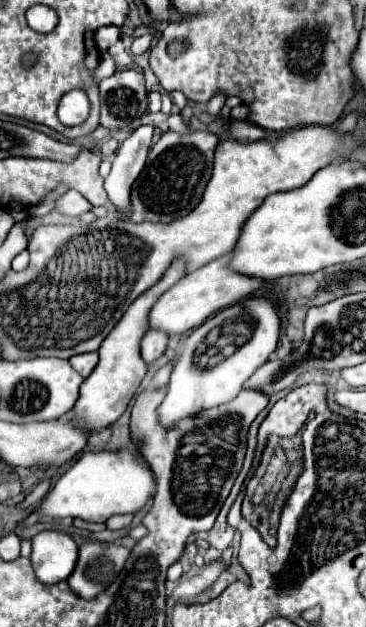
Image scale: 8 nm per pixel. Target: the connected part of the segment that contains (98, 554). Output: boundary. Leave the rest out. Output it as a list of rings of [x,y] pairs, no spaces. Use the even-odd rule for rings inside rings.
[[[92,540],[80,544],[76,568],[68,576],[72,592],[86,600],[96,598],[100,592],[104,592],[106,586],[116,580],[116,576],[124,568],[128,554],[128,548],[110,542]]]

